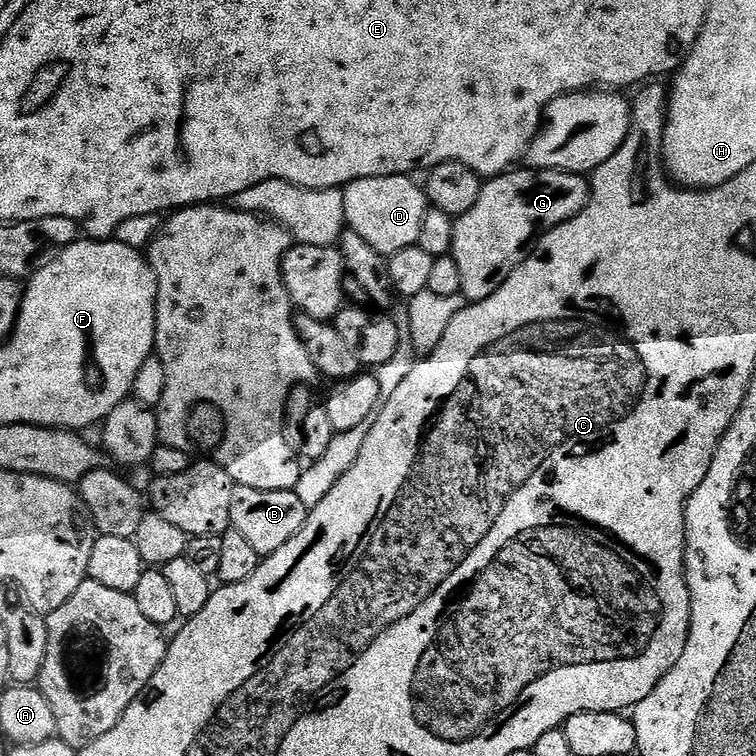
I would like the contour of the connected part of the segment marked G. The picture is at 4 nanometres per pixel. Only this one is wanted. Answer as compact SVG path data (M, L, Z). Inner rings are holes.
M524 166L519 170L501 172L499 176L485 179L480 186L478 202L474 202L474 206L470 206L466 214L455 217L456 229L450 255L458 262L458 270L462 273L462 295L465 301L490 298L490 294L494 294L494 290L498 290L502 282L506 282L509 274L536 247L537 240L562 222L578 215L588 205L589 195L589 177L579 172Z

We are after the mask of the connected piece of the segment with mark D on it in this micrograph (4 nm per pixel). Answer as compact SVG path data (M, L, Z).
M411 175L375 176L350 182L343 189L346 202L346 224L384 257L393 256L406 246L418 244L422 218L428 213L429 203L425 189L412 181Z

